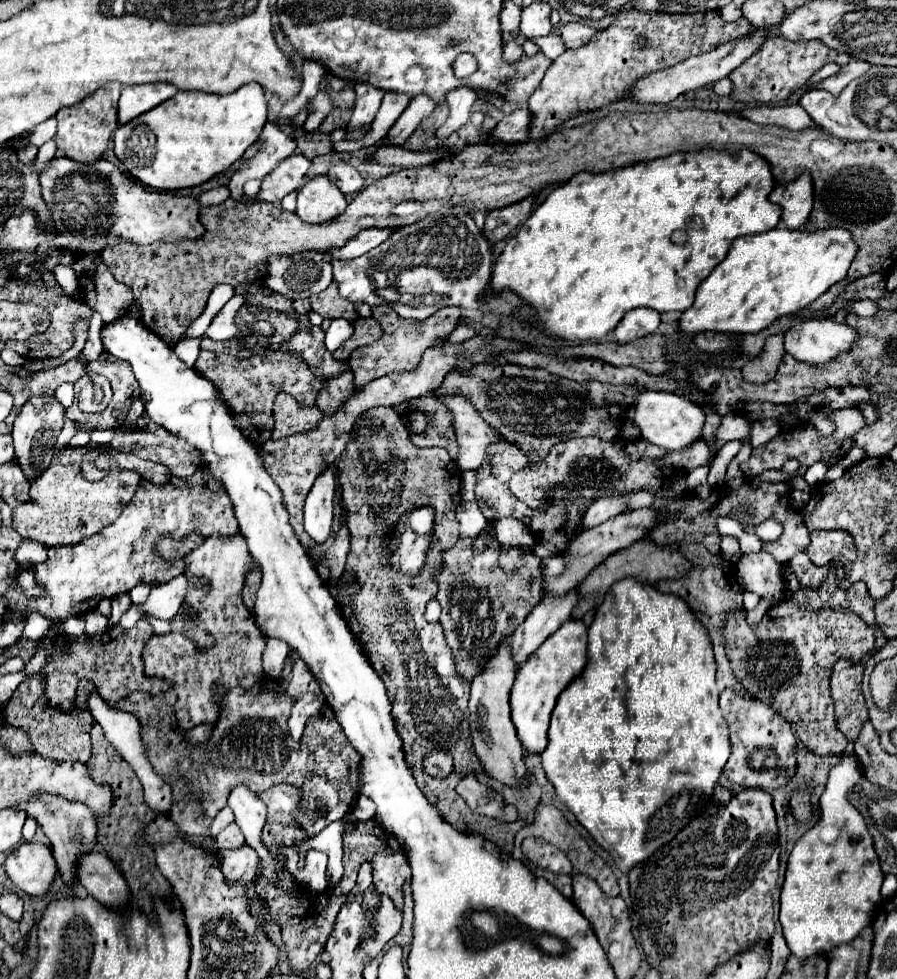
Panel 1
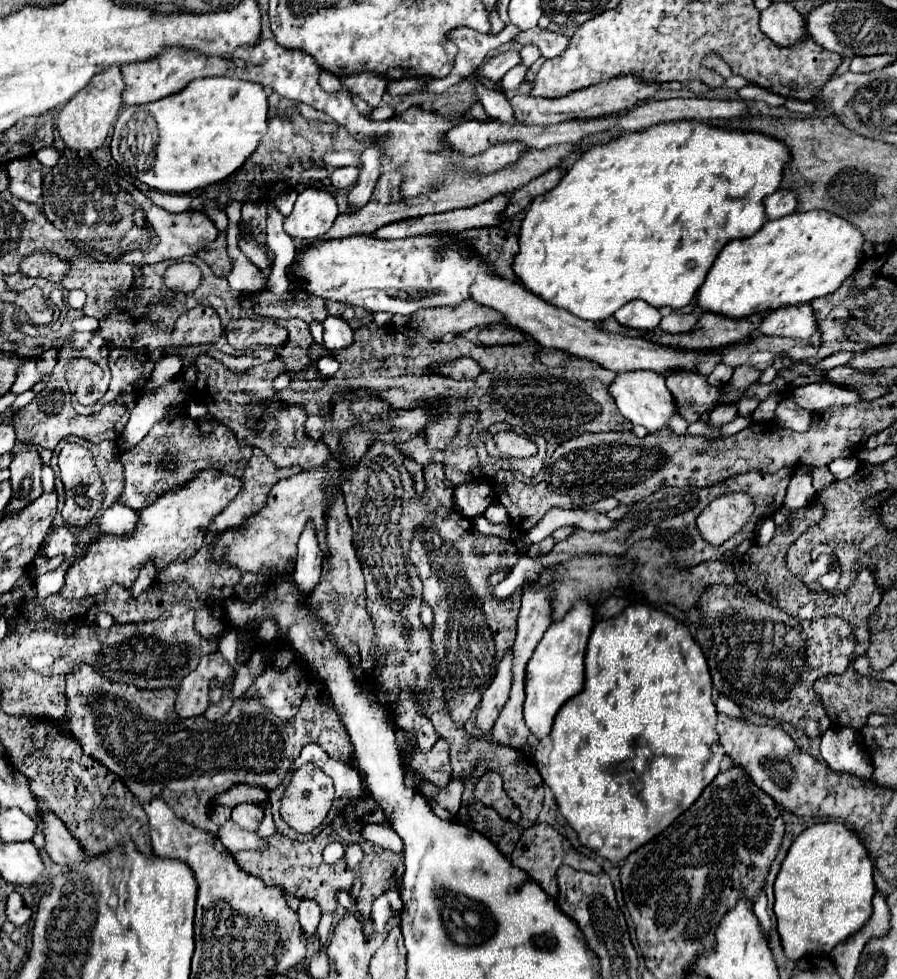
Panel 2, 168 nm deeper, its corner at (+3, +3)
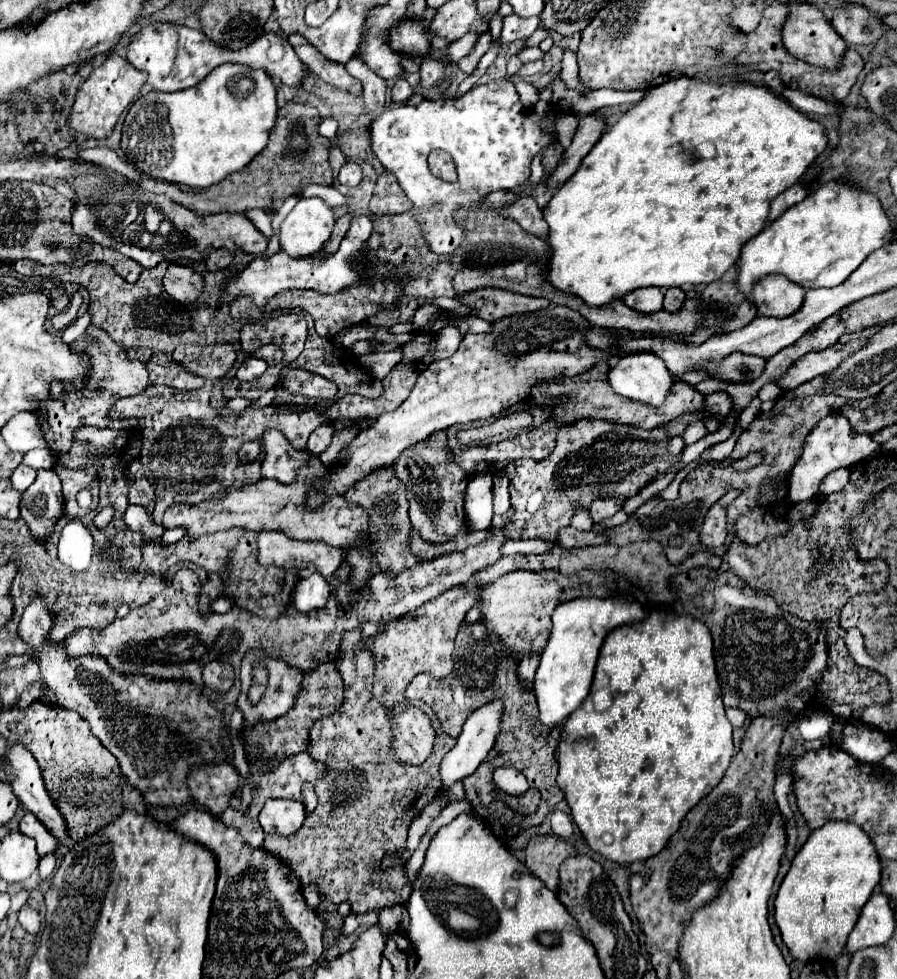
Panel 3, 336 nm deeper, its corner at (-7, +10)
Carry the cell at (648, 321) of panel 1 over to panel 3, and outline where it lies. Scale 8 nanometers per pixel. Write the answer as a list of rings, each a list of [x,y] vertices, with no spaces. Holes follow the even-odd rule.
[[[636,289],[628,293],[628,297],[624,297],[624,303],[638,313],[658,313],[662,311],[664,293],[660,289]]]

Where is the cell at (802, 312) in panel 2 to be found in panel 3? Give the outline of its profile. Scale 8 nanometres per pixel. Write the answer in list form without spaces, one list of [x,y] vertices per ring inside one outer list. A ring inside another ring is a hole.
[[[766,277],[756,283],[752,299],[760,315],[784,319],[800,309],[804,303],[804,293],[804,289],[796,287],[786,277]]]

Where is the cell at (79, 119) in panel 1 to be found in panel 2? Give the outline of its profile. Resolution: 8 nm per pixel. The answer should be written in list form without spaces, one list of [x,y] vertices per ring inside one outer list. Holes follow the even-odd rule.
[[[120,66],[104,68],[98,76],[94,76],[94,80],[90,80],[90,84],[86,88],[82,88],[82,92],[78,92],[58,112],[58,132],[60,132],[60,138],[64,140],[66,148],[76,150],[76,152],[78,150],[92,152],[92,150],[102,148],[110,126],[118,118],[118,112],[122,106],[122,88],[124,88],[124,80],[122,80]]]

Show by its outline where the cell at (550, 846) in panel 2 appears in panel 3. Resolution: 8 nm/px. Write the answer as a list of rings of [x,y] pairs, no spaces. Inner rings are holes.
[[[534,835],[528,841],[526,867],[536,875],[548,889],[558,889],[558,867],[564,859],[576,855],[576,847],[558,835]]]

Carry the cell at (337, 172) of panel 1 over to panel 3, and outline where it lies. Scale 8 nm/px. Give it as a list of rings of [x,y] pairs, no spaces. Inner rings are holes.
[[[346,161],[338,173],[338,181],[346,187],[356,187],[362,181],[362,167],[356,161]]]

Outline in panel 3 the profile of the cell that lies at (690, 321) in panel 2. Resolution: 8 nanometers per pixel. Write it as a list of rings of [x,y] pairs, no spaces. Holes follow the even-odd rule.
[[[666,289],[664,293],[664,309],[668,313],[678,313],[686,301],[686,295],[682,289]]]

